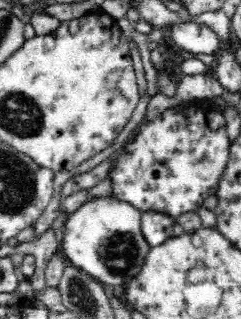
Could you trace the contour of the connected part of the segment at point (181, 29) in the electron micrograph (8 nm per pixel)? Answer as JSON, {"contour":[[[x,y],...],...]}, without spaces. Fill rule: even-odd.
{"contour":[[[197,22],[170,24],[169,38],[189,53],[214,55],[221,48],[219,35],[208,26]]]}

